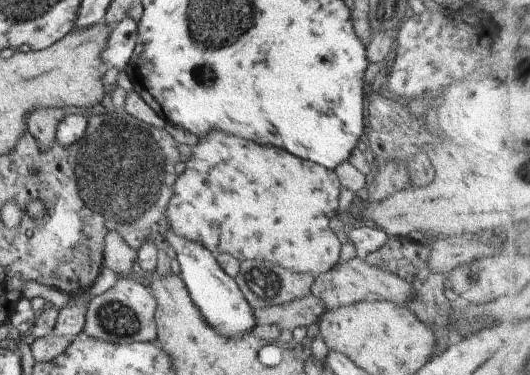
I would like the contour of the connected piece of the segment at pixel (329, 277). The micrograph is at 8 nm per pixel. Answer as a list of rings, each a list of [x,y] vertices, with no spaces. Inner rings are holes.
[[[356,256],[325,274],[314,276],[311,294],[323,303],[326,311],[373,302],[368,294],[376,278],[376,268]],[[348,262],[352,262],[352,266]]]

